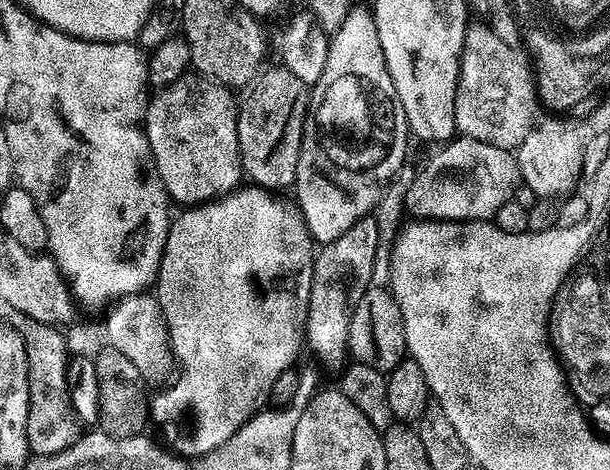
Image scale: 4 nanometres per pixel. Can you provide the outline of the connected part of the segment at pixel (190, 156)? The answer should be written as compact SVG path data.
M185 77L179 79L174 85L165 88L159 95L158 99L153 98L148 104L147 112L144 116L143 128L144 134L148 137L148 144L152 150L154 157L154 165L158 177L162 181L162 185L168 191L169 200L173 204L184 203L180 205L204 205L209 201L215 200L217 197L227 196L229 193L235 192L241 186L242 168L240 165L240 150L238 149L238 99L235 99L233 92L229 88L222 87L218 83L211 83L208 79L199 77Z

